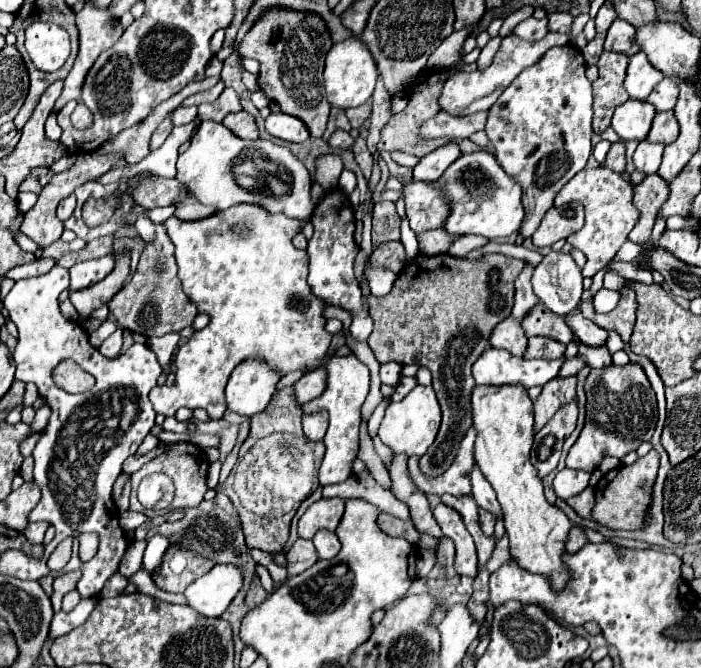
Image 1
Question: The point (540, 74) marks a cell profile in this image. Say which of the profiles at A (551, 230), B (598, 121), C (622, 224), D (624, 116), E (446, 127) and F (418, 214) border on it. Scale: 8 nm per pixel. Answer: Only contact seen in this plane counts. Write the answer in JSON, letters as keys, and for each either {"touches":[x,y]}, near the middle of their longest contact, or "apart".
{"A":{"touches":[541,221]},"B":{"touches":[592,110]},"C":{"touches":[566,184]},"D":"apart","E":{"touches":[486,119]},"F":"apart"}

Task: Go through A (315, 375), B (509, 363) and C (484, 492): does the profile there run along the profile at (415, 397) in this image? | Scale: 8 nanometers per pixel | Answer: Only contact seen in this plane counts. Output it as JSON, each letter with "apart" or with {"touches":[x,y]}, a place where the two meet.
{"A":"apart","B":"apart","C":"apart"}

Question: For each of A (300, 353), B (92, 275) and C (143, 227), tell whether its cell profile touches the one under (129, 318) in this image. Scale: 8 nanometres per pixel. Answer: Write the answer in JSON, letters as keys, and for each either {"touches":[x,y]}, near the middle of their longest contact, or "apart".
{"A":{"touches":[176,269]},"B":"apart","C":{"touches":[154,236]}}

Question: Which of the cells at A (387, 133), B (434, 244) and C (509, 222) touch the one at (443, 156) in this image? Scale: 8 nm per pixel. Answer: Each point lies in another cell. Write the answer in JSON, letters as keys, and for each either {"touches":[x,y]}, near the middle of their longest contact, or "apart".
{"A":{"touches":[442,146]},"B":"apart","C":{"touches":[447,169]}}

